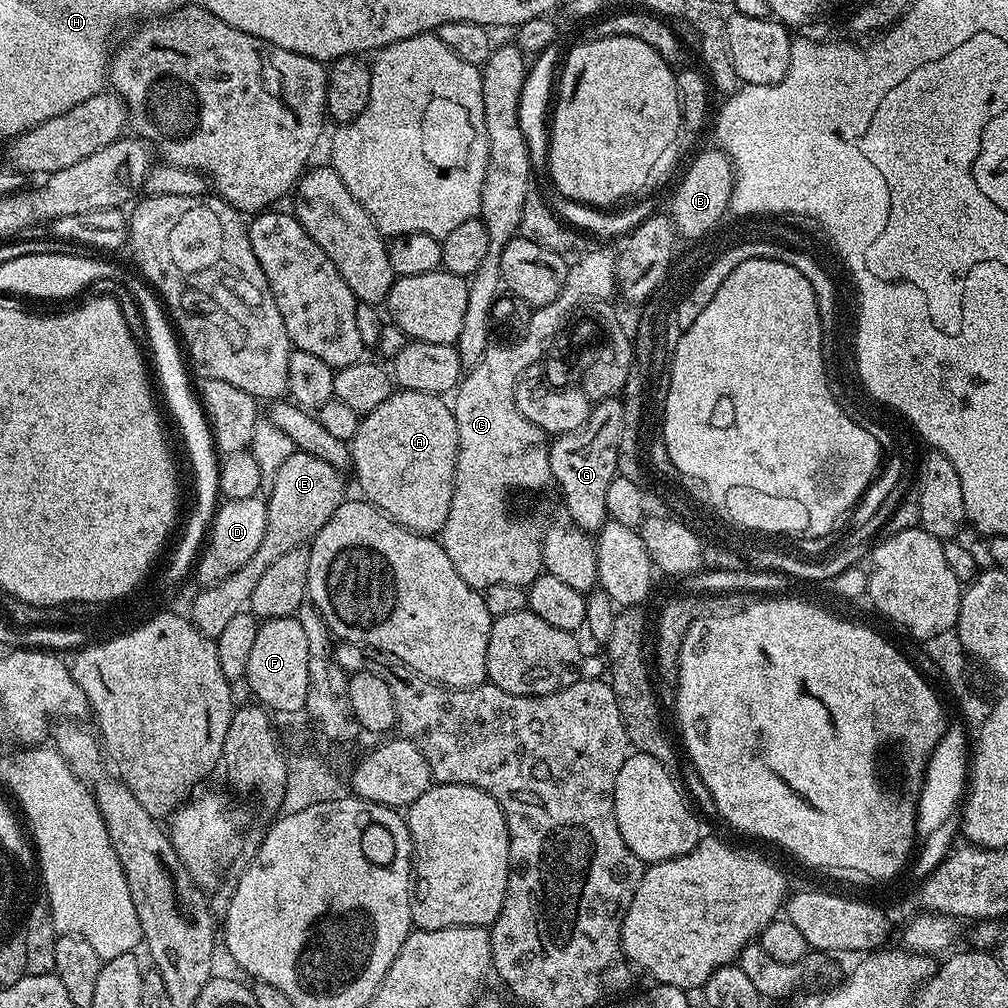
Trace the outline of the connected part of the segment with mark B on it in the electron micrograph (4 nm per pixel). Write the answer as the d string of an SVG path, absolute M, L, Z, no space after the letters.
M712 146L712 149L709 152L700 152L696 157L692 160L692 165L689 166L688 169L684 172L684 177L680 180L680 185L676 188L676 193L672 196L672 212L670 211L670 219L672 221L673 228L676 229L677 237L683 238L684 236L688 240L700 240L703 238L707 232L712 232L716 228L716 223L719 222L720 219L723 218L724 215L729 215L730 205L732 203L732 186L736 182L736 173L732 171L732 161L728 158L728 153L721 150L719 147Z

